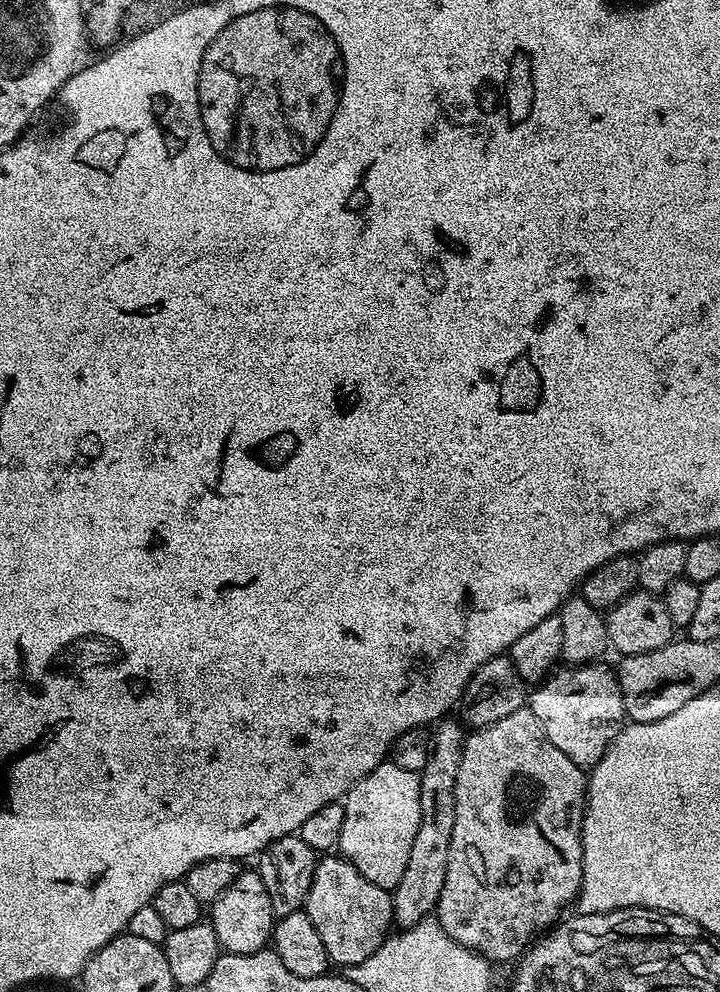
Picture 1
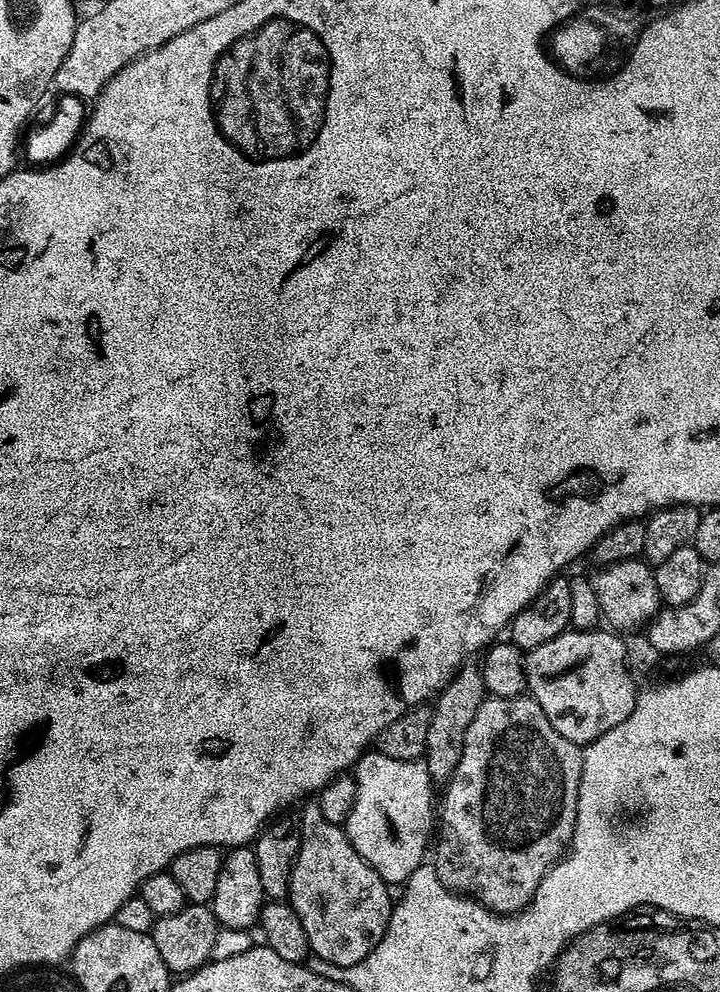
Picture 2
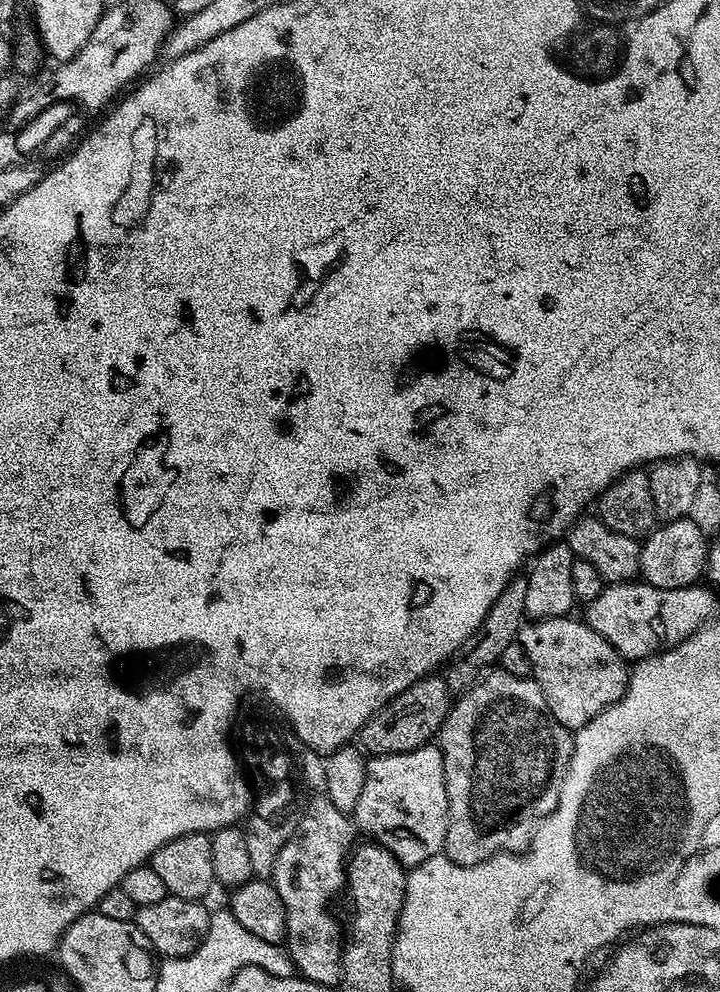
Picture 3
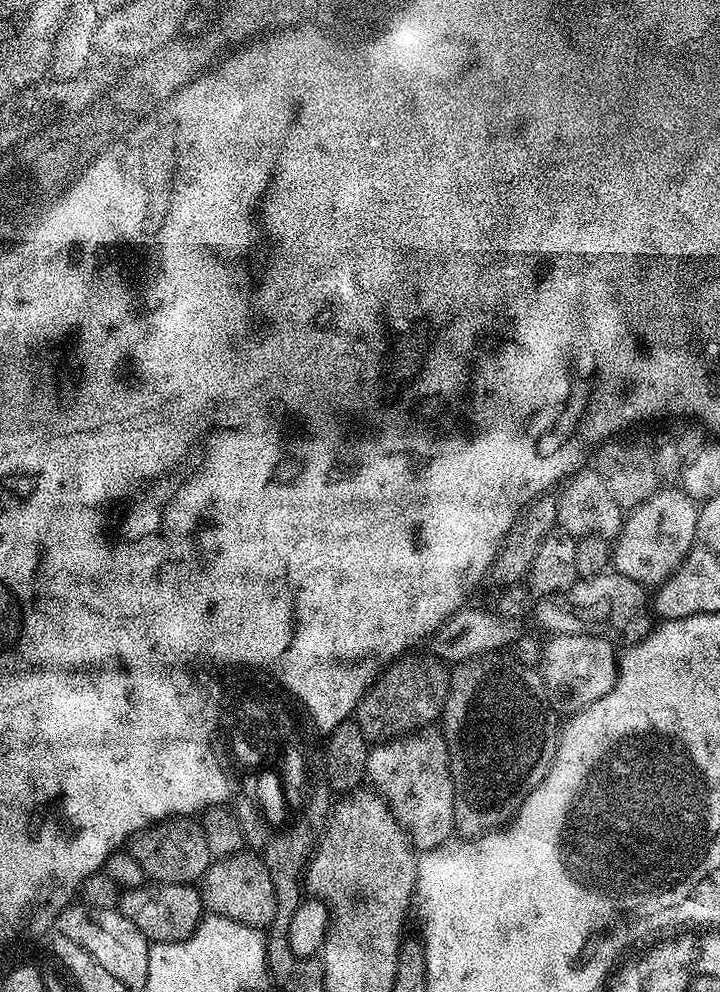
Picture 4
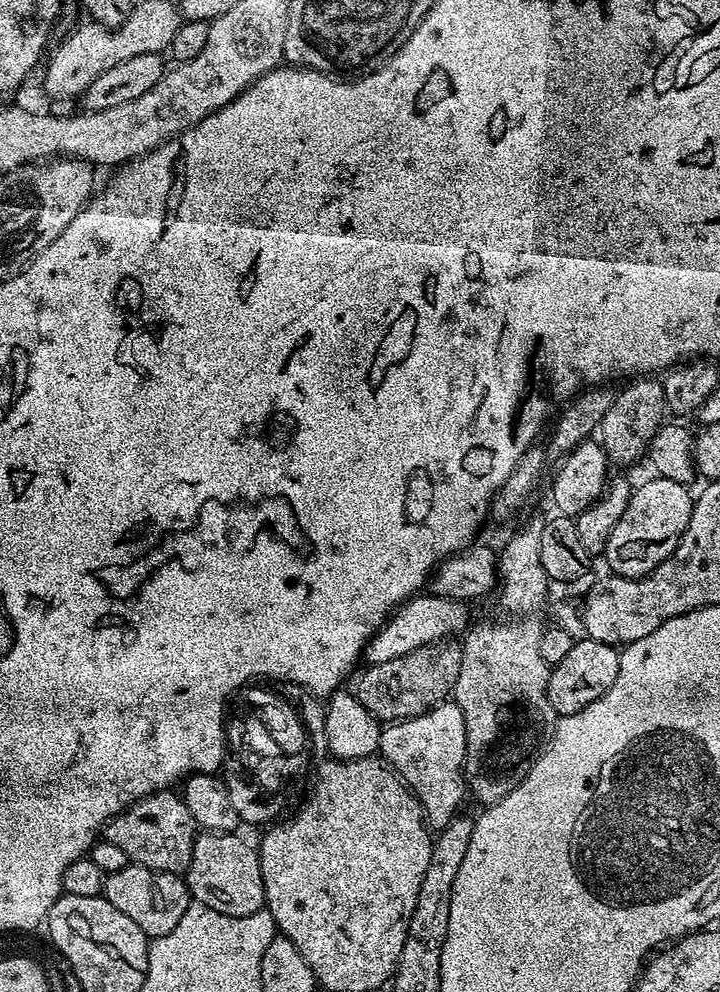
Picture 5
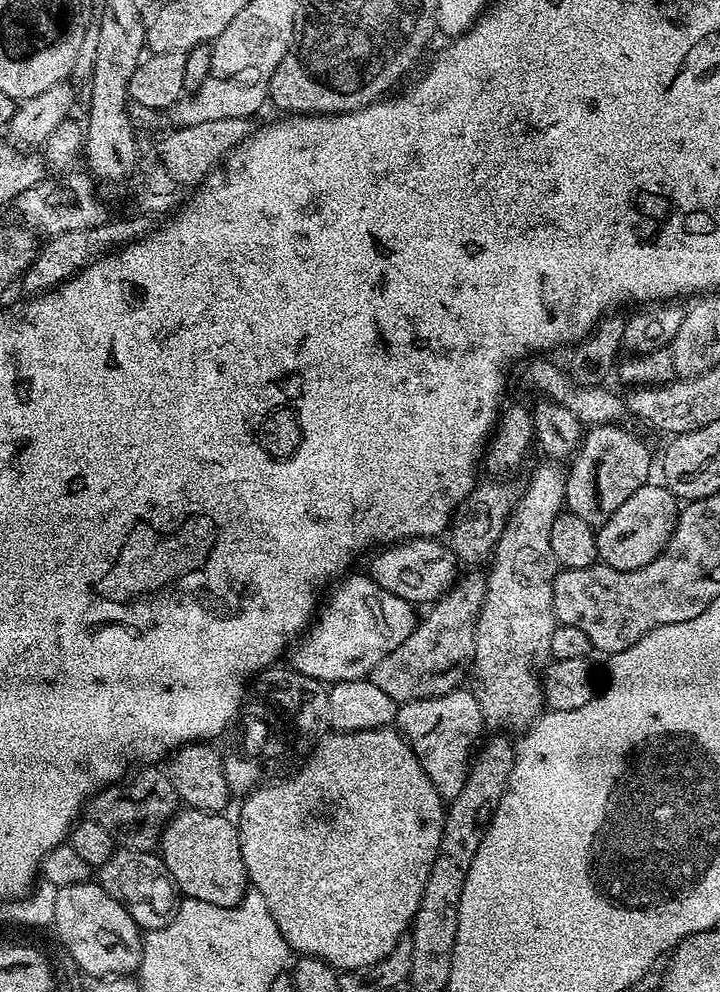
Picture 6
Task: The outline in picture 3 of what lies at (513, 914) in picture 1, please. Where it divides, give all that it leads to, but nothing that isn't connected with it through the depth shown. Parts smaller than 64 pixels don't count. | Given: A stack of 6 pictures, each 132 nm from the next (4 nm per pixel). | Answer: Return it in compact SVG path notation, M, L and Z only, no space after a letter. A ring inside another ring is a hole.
M496 666L487 674L480 677L471 688L459 693L454 703L449 707L448 717L438 733L438 747L444 755L444 773L446 774L446 798L448 799L448 825L446 826L446 838L444 839L443 855L451 858L455 864L477 864L483 860L489 860L503 851L523 854L532 845L532 836L541 820L545 820L558 806L560 787L564 781L564 775L568 769L568 763L572 757L573 733L563 728L554 718L554 714L548 712L546 698L542 690L536 685L536 681L526 676L515 676L505 672L503 668Z

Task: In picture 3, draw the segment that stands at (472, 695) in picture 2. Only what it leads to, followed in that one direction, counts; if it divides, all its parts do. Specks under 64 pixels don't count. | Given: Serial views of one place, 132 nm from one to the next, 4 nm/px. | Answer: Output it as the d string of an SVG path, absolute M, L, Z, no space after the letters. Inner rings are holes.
M523 575L513 576L512 581L505 586L502 594L482 618L482 626L473 634L472 639L464 645L462 651L447 665L443 673L448 684L448 691L452 694L465 692L471 688L481 676L485 675L493 666L499 665L506 646L510 646L520 635L520 626L525 623L526 613L526 579ZM448 671L448 672L447 672Z

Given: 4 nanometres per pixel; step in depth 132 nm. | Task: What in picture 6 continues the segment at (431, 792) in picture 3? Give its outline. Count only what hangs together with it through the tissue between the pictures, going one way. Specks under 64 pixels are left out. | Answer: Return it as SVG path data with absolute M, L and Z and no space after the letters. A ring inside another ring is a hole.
M457 690L444 696L401 704L396 709L394 724L414 750L422 770L426 770L430 782L434 782L440 797L445 802L452 801L462 791L468 777L468 765L474 755L472 740L481 739L480 727L483 729L486 724L476 701L476 693Z

